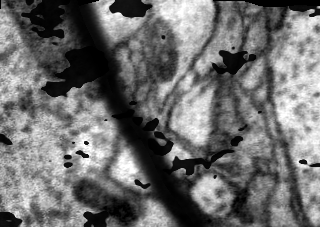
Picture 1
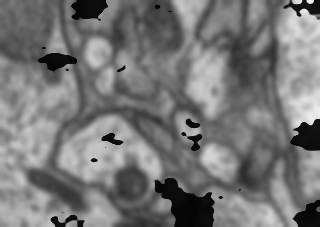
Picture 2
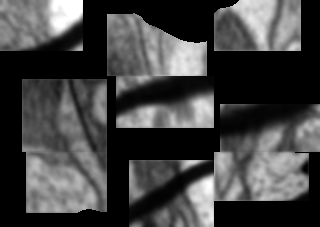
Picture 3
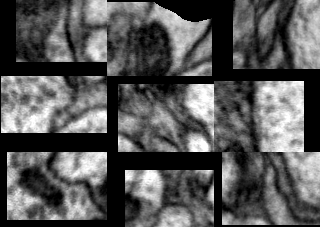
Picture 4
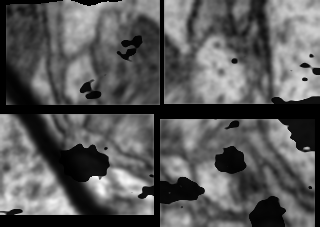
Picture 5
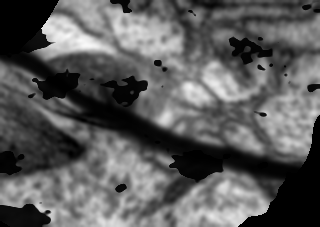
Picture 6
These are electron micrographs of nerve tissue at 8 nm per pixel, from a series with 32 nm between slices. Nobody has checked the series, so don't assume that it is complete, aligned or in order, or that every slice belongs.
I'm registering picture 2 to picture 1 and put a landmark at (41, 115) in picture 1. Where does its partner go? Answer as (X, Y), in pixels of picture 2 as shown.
(0, 104)

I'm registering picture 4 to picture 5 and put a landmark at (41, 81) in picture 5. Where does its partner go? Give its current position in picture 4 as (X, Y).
(58, 37)

